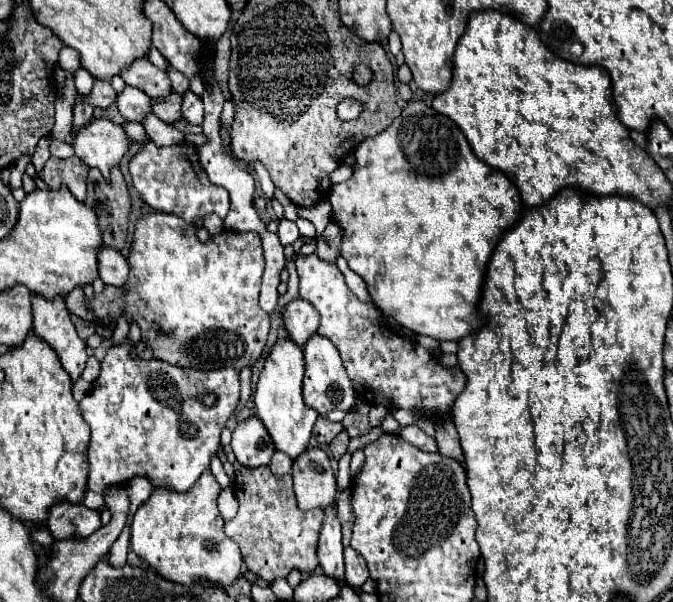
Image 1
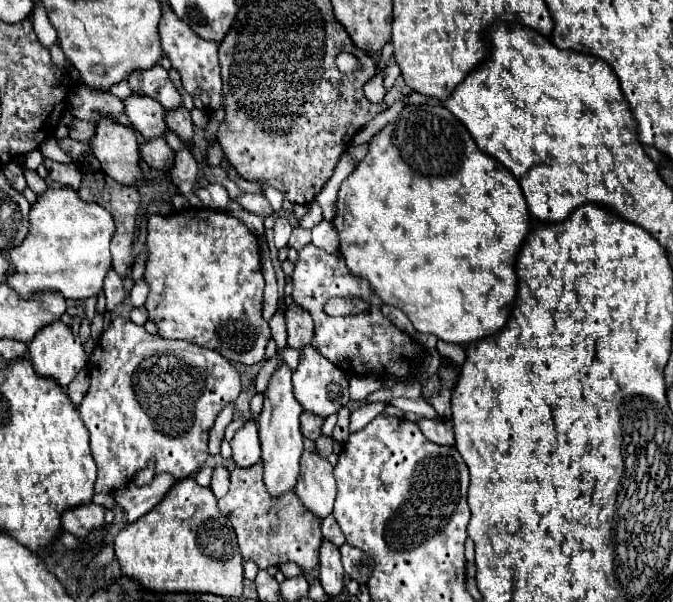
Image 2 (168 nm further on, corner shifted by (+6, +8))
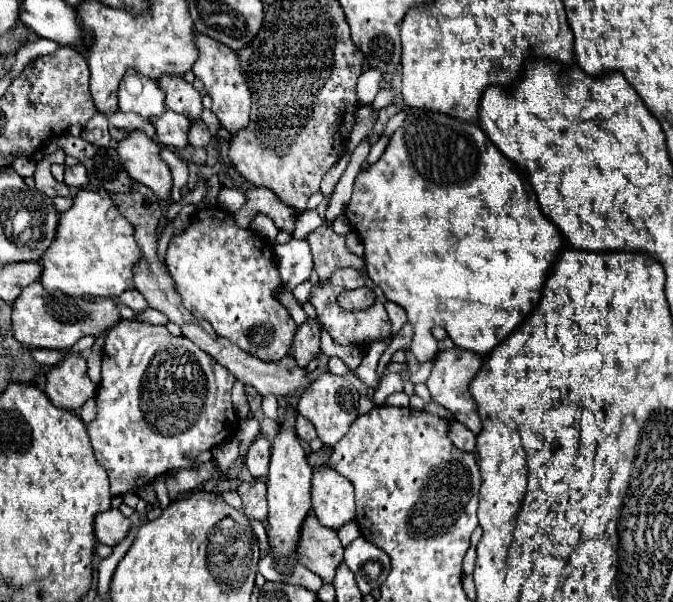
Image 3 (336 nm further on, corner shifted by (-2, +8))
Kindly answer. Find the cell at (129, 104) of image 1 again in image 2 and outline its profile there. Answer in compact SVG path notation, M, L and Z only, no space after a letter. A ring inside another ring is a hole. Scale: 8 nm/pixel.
M134 94L128 100L124 100L126 116L130 118L132 126L146 138L162 138L166 134L166 110L162 104L152 100L150 96Z

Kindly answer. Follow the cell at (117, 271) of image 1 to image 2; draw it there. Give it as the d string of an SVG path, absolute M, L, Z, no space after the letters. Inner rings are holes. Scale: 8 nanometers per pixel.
M110 270L108 276L106 276L106 280L104 280L104 294L106 294L106 302L108 302L106 310L114 310L126 298L122 278L114 270Z

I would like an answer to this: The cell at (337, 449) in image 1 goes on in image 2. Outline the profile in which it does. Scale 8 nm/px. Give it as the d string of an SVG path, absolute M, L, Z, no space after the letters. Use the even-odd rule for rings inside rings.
M320 436L316 440L316 452L322 456L322 458L328 458L332 454L334 446L332 446L332 438L330 436Z

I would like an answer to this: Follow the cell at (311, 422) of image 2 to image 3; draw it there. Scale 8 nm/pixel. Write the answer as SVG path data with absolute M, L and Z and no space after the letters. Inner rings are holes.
M298 416L296 418L296 432L302 440L314 440L316 438L316 430L314 430L314 424L310 420L306 420L304 416Z

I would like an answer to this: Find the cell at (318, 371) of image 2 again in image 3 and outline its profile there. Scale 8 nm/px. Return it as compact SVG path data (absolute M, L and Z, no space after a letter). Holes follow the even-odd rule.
M322 372L302 392L296 408L298 408L298 414L302 414L304 418L308 418L314 424L314 428L318 432L318 438L326 446L334 446L348 432L350 424L358 418L358 398L360 398L360 394L348 378L334 376L330 372Z

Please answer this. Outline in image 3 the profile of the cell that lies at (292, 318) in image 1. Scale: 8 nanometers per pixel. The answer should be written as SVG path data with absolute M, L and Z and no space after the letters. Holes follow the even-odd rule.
M308 318L304 324L298 326L292 342L292 350L290 350L298 366L306 366L310 360L318 356L320 336L322 336L322 328L314 318Z

